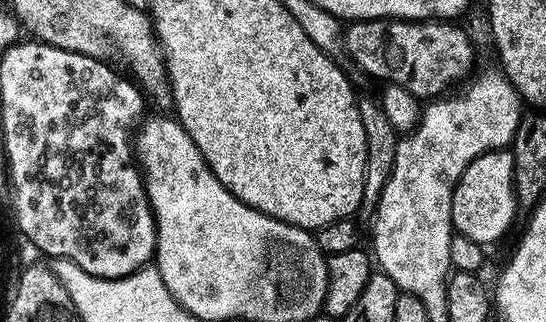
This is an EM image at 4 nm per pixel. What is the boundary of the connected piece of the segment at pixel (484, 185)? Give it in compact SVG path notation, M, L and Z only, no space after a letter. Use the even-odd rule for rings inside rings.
M509 149L487 151L477 156L455 186L451 206L452 228L471 241L484 245L495 242L510 227L519 207L514 178L513 155ZM496 185L501 185L501 189Z

